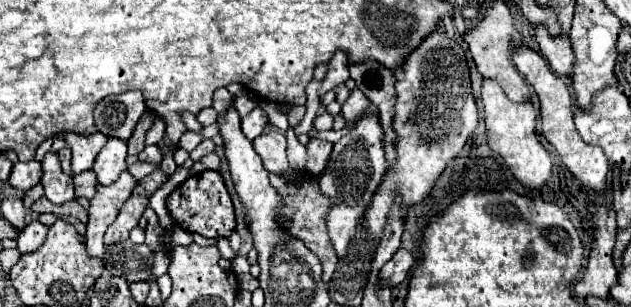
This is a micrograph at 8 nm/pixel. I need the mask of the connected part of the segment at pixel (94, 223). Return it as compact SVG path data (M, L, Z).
M124 171L114 183L110 185L96 185L96 195L90 199L88 207L88 223L86 223L86 249L92 257L104 255L104 233L110 223L118 217L124 201L132 195L136 181L134 177Z

